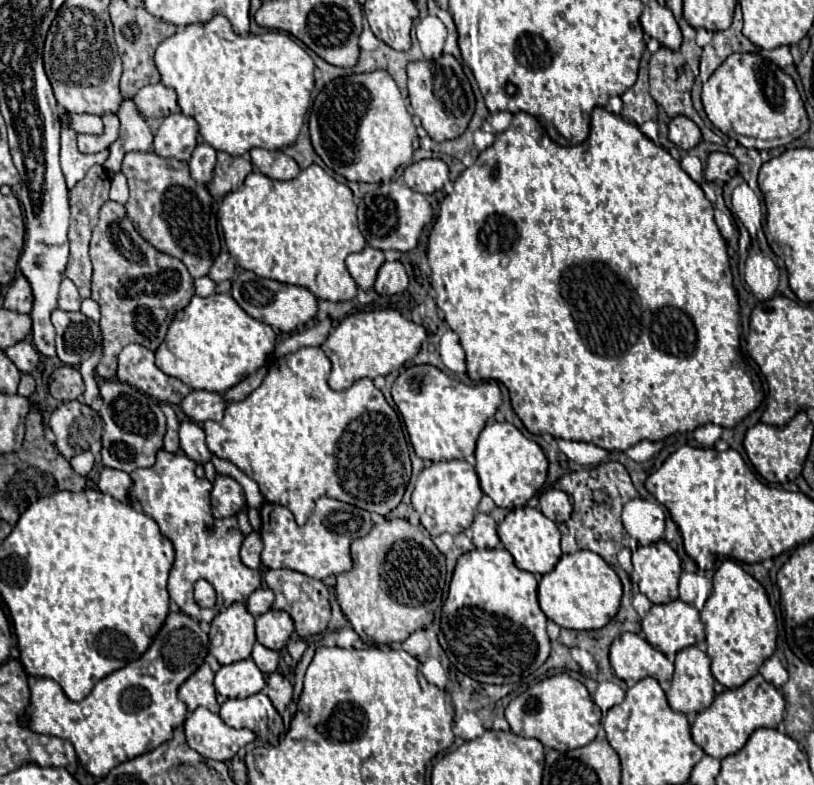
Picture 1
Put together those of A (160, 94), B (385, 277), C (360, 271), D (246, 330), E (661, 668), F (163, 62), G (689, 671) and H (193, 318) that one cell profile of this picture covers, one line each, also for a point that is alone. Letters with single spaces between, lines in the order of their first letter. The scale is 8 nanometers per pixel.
A
B
C
D H
E
F
G

